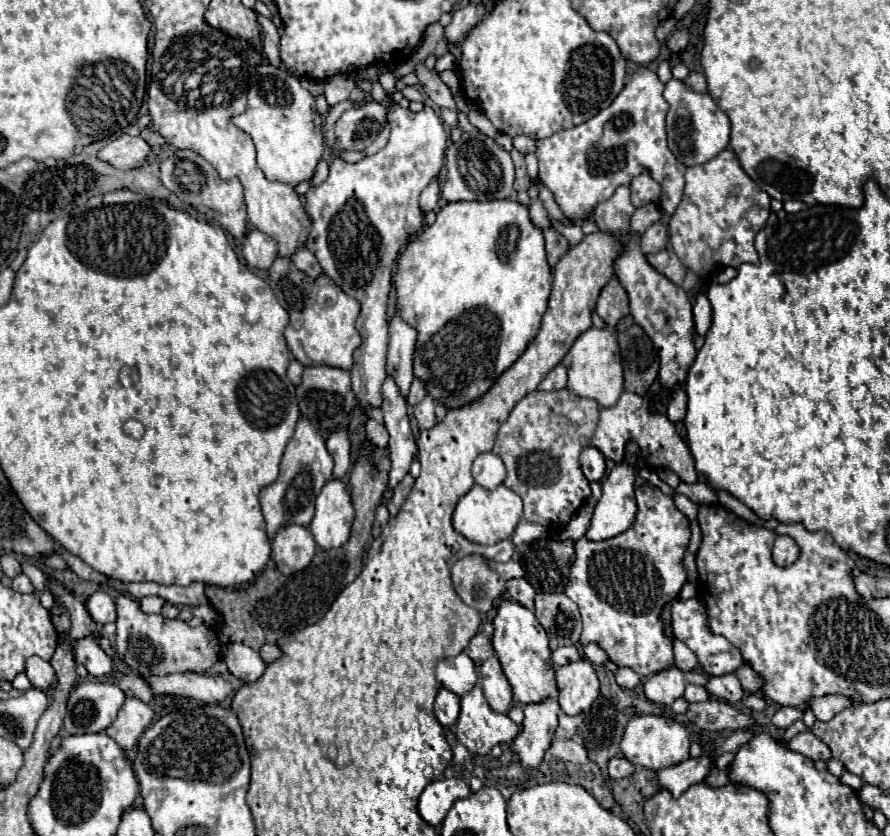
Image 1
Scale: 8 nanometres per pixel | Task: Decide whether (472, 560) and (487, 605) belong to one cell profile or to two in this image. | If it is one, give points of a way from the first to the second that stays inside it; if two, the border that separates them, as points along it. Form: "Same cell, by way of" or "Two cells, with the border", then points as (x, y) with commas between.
Same cell, by way of (482, 574)

